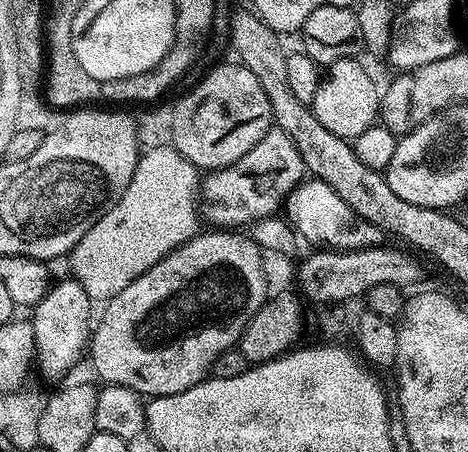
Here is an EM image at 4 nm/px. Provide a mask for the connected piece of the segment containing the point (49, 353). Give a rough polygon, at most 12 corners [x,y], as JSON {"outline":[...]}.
{"outline":[[56,281],[33,308],[34,361],[47,378],[84,357],[93,300]]}

